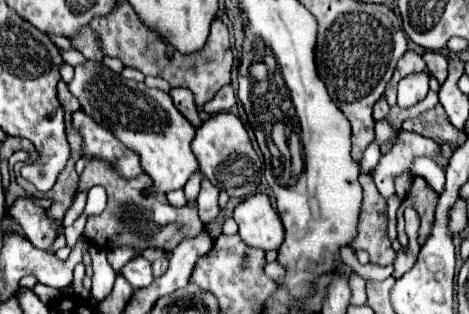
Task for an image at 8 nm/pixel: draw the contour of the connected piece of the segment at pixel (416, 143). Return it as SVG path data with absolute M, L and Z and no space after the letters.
M401 131L399 141L393 145L393 149L389 153L385 153L381 157L381 161L379 161L379 165L375 167L375 173L373 173L375 185L377 185L377 189L383 197L391 197L395 193L393 179L399 173L403 173L405 169L409 169L411 159L419 157L419 155L425 155L425 157L433 159L443 171L449 165L449 159L441 155L441 149L435 141L425 139L421 135L415 135L415 133Z

